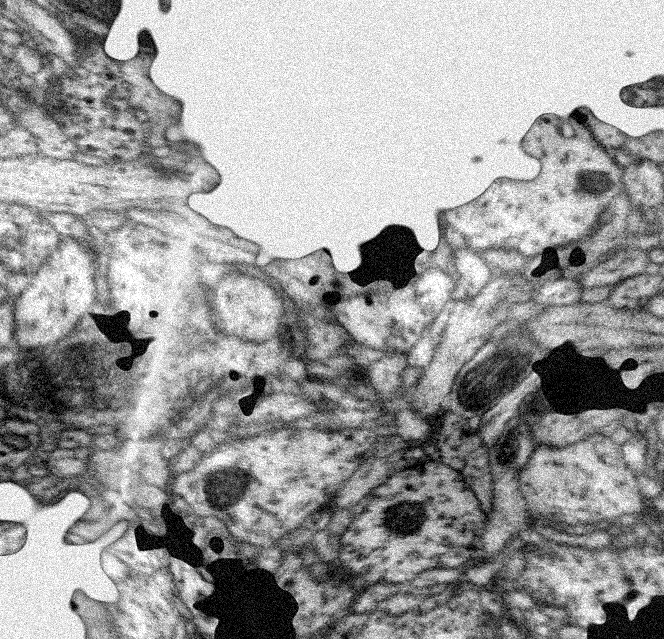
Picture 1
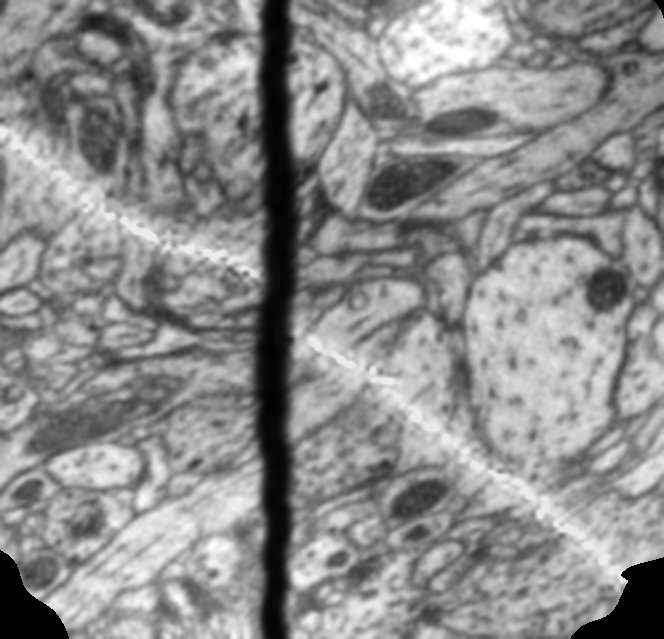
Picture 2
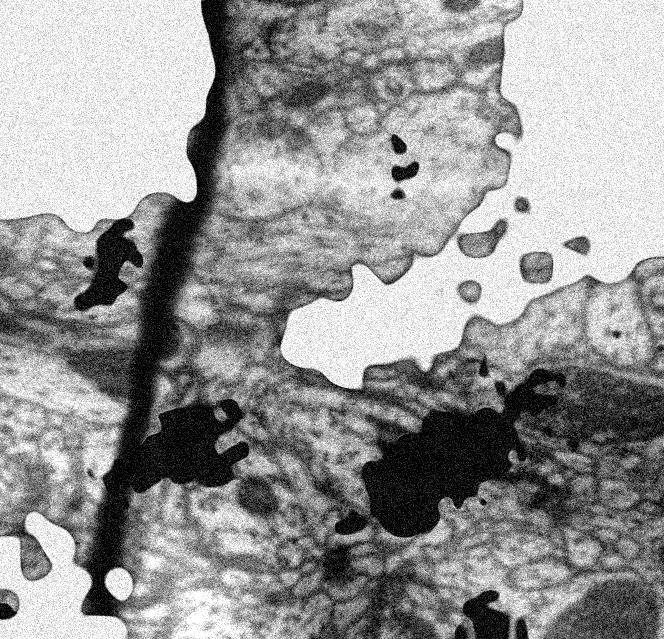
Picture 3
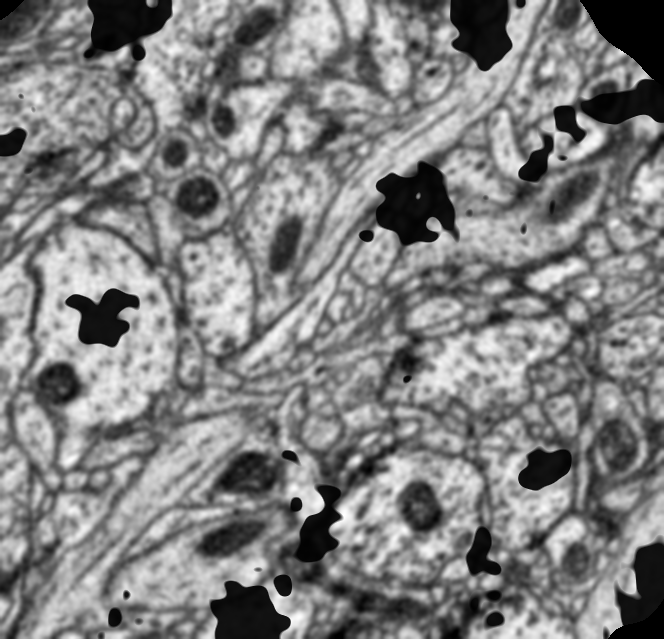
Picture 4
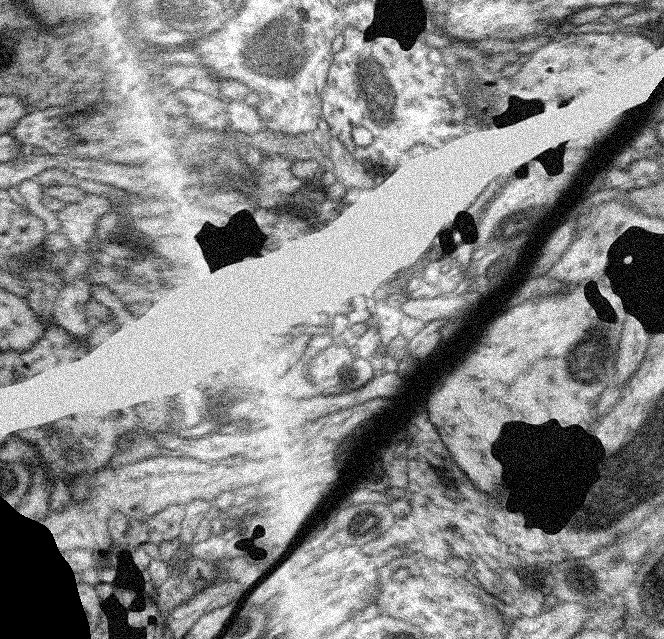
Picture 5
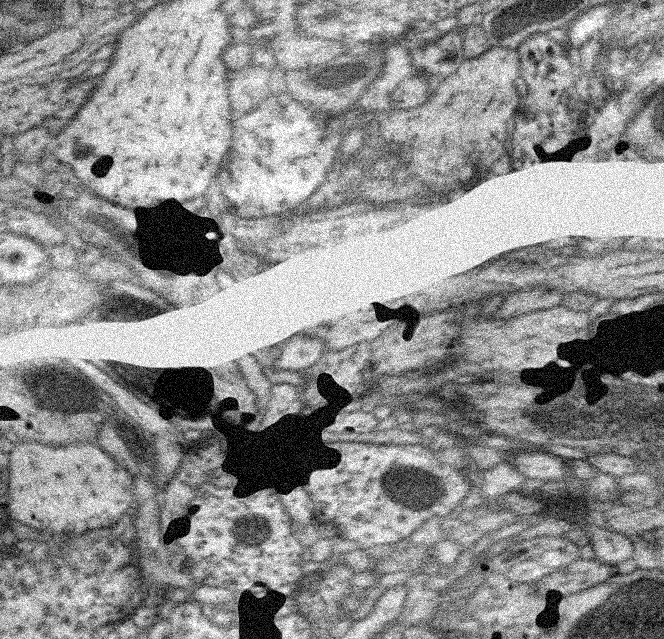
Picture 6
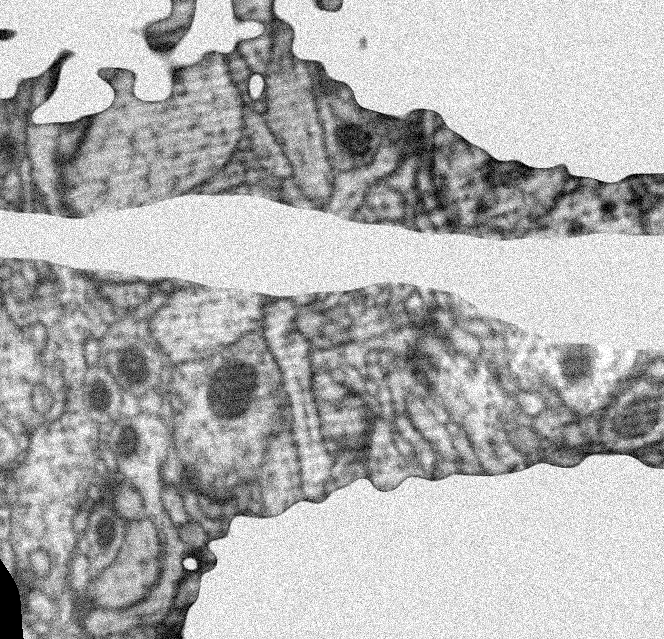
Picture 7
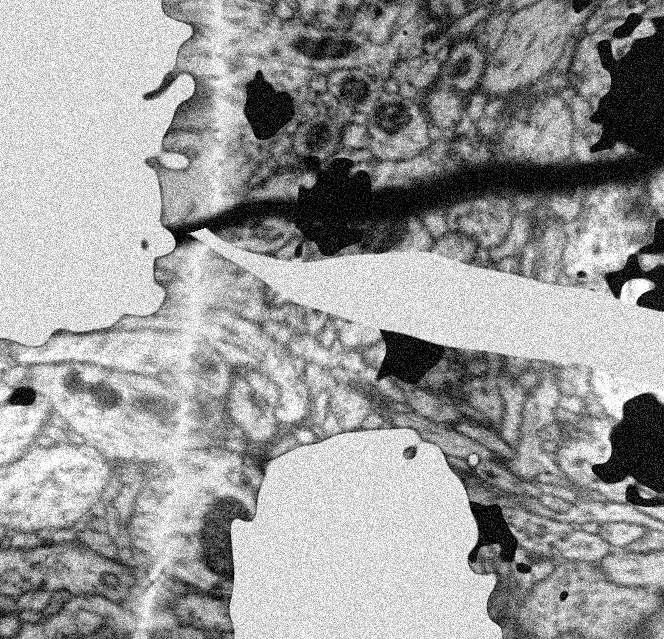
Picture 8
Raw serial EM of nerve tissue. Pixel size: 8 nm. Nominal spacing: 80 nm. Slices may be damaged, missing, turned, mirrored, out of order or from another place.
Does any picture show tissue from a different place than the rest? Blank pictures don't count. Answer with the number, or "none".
none

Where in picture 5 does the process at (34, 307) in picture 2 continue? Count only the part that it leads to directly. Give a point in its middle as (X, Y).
(1, 147)

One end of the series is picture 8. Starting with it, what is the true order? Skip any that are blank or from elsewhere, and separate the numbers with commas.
8, 5, 7, 4, 2, 1, 6, 3

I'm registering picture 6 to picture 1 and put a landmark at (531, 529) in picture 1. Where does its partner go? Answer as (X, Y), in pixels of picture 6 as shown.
(125, 545)

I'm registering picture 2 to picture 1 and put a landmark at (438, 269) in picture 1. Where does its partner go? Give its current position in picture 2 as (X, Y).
(427, 303)

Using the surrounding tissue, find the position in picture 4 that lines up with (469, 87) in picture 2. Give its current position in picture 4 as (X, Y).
(212, 588)

